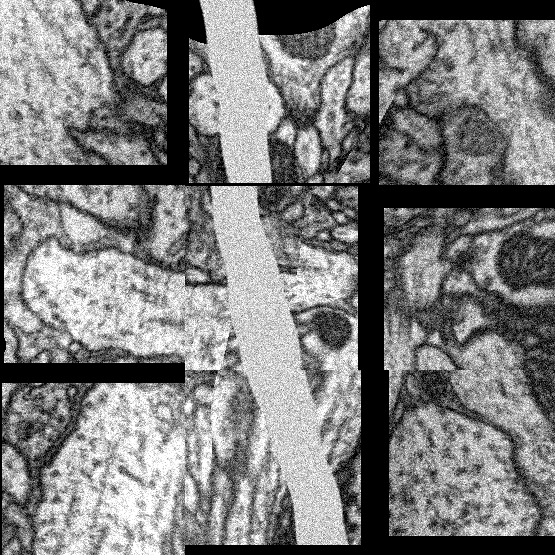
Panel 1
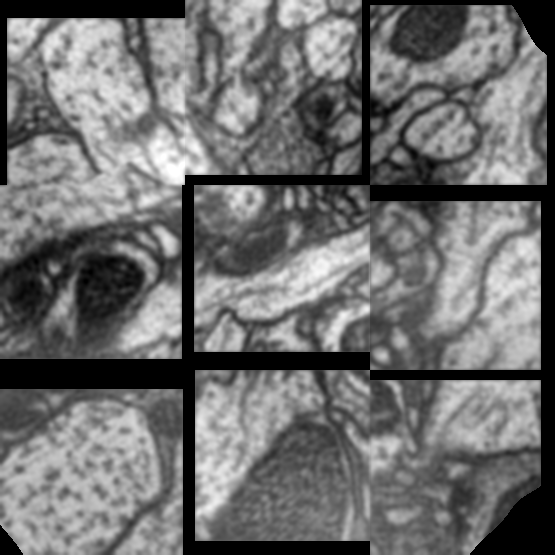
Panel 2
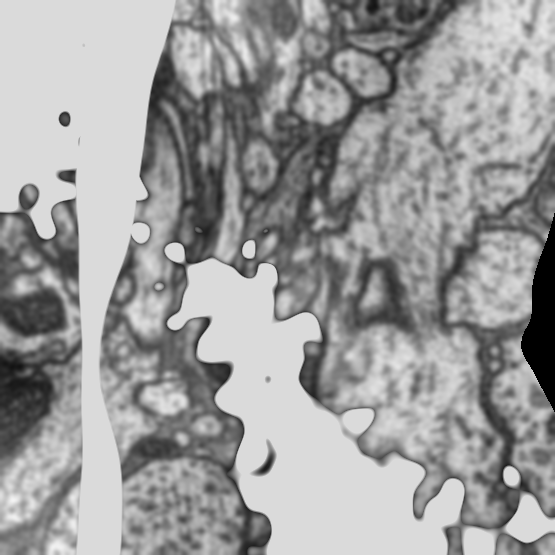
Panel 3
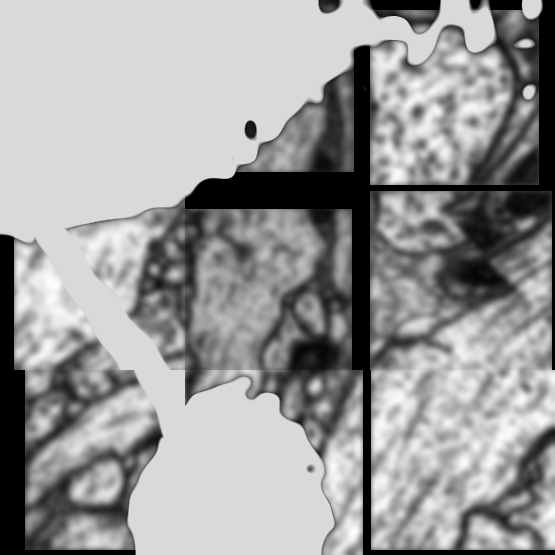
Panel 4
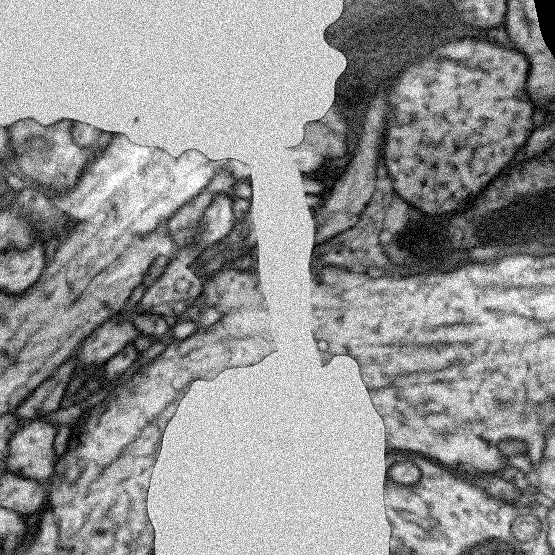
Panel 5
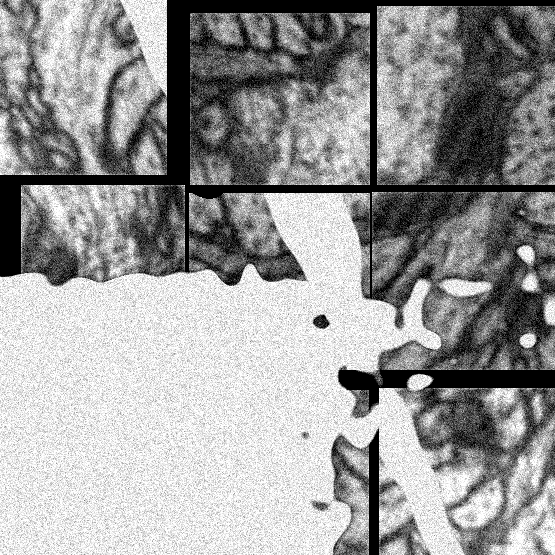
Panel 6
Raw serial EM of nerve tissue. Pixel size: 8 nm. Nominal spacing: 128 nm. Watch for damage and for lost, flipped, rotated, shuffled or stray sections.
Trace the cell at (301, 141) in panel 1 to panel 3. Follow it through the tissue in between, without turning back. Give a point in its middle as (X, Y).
(258, 165)

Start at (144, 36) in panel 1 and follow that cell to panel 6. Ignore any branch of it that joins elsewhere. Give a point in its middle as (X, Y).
(255, 20)

